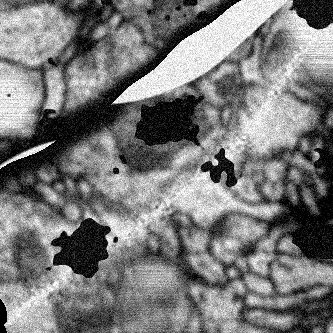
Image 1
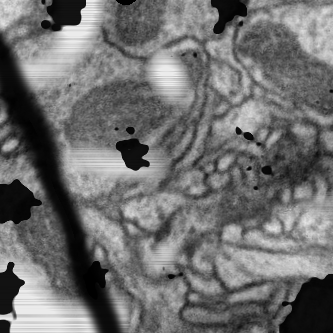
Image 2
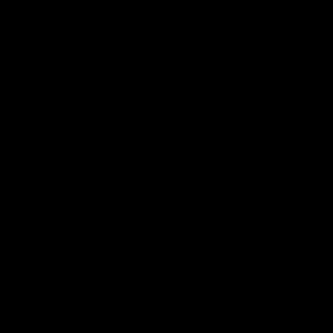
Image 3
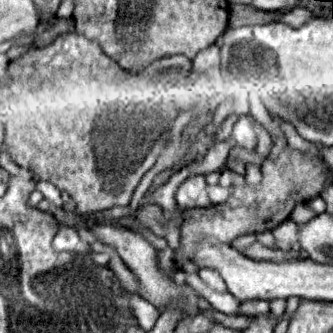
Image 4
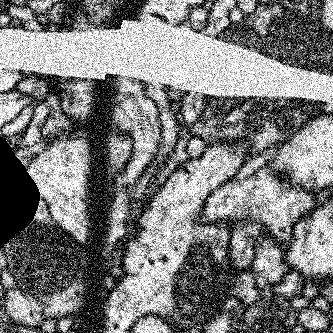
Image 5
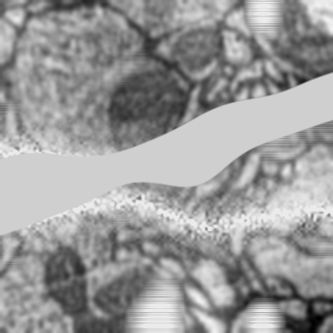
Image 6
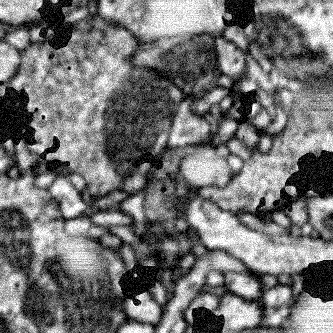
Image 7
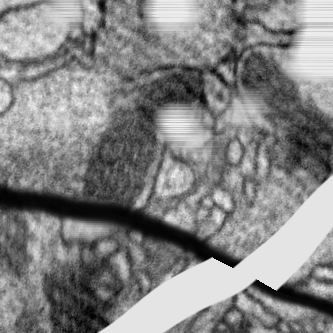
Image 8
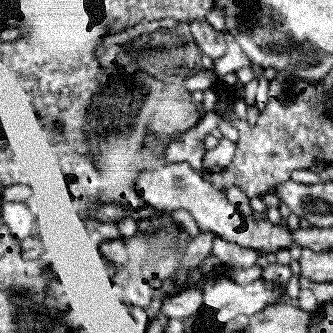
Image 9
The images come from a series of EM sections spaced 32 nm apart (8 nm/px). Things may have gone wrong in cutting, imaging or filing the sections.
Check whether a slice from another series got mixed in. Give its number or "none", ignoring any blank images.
5

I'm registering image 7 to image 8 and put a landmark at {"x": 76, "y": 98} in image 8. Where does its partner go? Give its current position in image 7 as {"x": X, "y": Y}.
{"x": 84, "y": 60}

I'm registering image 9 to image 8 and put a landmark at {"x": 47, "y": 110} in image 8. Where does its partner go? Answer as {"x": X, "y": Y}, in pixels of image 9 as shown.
{"x": 36, "y": 69}

